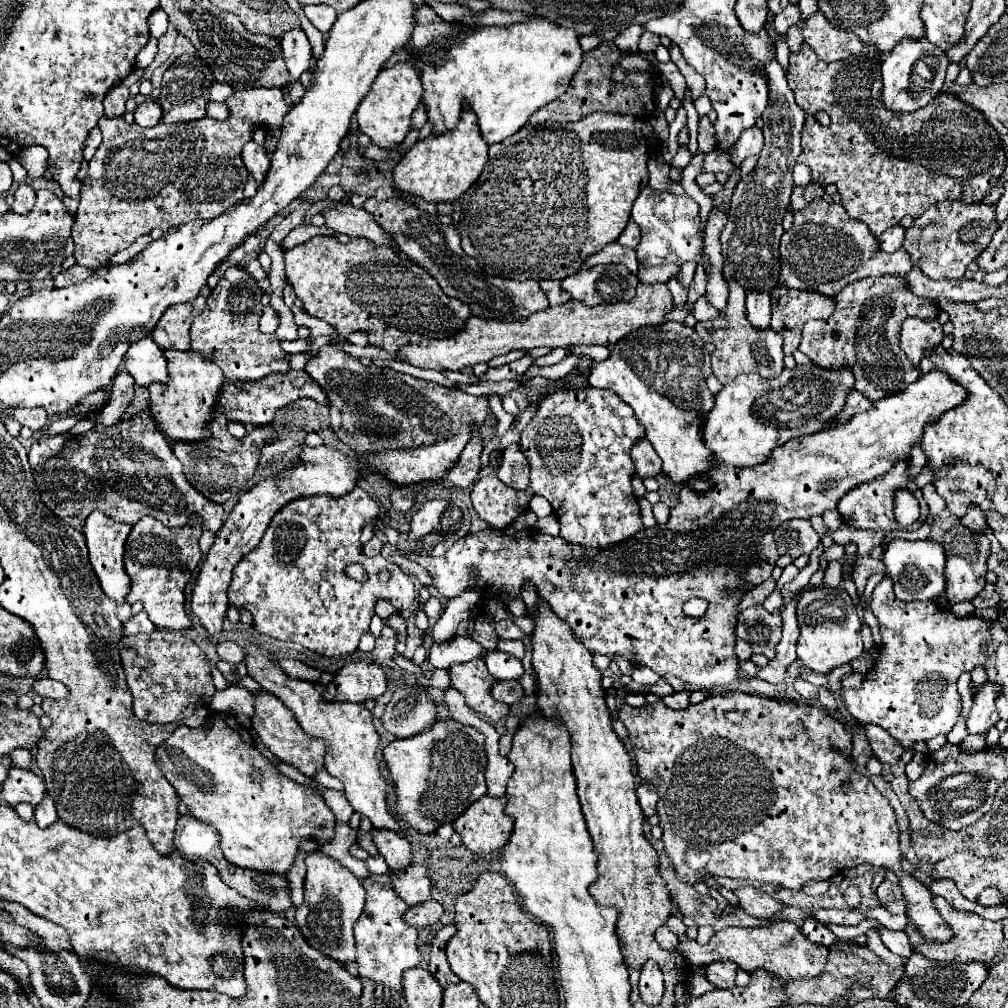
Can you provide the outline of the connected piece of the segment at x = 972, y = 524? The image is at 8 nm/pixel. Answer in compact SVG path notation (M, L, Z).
M971 505L971 509L967 509L967 513L963 515L961 523L963 523L963 525L967 525L969 529L975 529L975 531L985 531L985 527L987 527L983 511L975 509L975 505Z

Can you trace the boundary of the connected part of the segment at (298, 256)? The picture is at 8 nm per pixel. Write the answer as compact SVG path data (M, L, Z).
M313 237L307 243L285 251L285 273L295 295L303 301L305 311L331 323L341 337L365 329L369 331L369 343L387 351L397 351L415 341L451 337L451 333L459 333L471 317L471 307L445 295L439 283L423 267L409 259L401 259L393 247L371 245L367 239L351 239L347 245L341 245L333 237Z

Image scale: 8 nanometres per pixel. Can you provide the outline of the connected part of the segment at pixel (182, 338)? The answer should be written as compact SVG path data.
M197 297L189 303L171 305L167 313L159 319L159 325L151 331L151 337L161 349L175 347L175 349L189 349L189 327L193 319L203 313L205 309L205 297Z

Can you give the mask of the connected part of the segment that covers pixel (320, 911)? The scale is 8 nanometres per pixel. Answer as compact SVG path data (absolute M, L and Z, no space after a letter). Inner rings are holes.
M321 849L307 853L305 865L307 865L305 903L301 907L297 907L295 925L301 929L307 943L311 947L315 947L317 951L321 951L323 955L327 955L339 963L355 961L353 925L357 923L357 919L365 907L367 891L363 889L363 881L359 877L355 877L339 861L325 855Z

